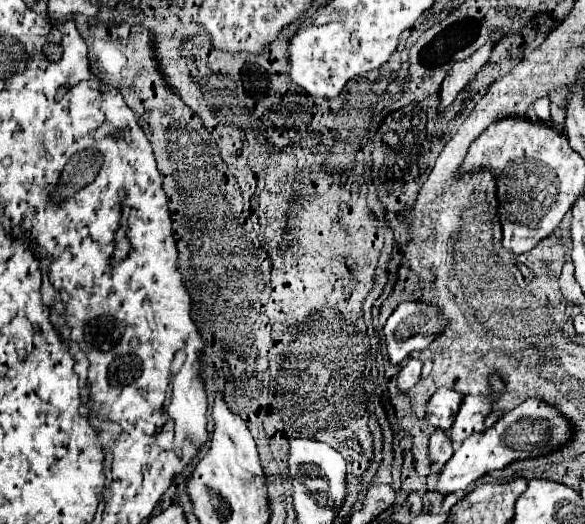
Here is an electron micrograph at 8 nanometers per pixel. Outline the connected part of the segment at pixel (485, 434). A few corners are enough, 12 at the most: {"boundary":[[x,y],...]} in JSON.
{"boundary":[[530,397],[504,413],[490,429],[470,435],[444,465],[442,495],[502,471],[530,453],[502,453],[498,433],[506,421],[554,409]]}

